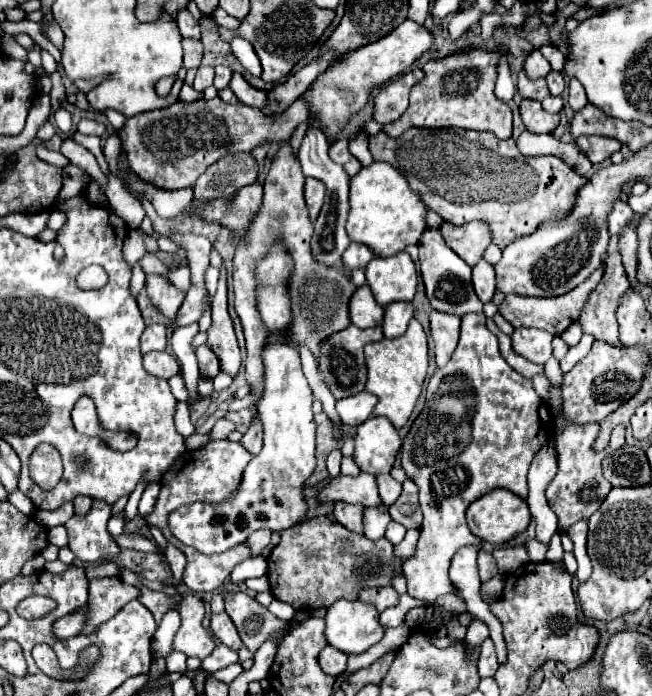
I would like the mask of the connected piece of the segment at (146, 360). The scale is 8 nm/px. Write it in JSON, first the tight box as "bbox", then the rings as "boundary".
{"bbox":[143,352,179,380],"boundary":[[[149,352],[143,356],[143,368],[159,378],[169,380],[171,376],[175,376],[179,372],[179,364],[177,360],[167,354],[167,352]]]}

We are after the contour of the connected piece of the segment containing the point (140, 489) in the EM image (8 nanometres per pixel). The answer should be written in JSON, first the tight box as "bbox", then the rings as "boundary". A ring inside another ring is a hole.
{"bbox":[124,480,147,523],"boundary":[[[141,480],[141,482],[137,484],[135,490],[129,496],[128,502],[124,509],[126,523],[128,523],[131,519],[133,519],[137,515],[138,504],[146,486],[147,482],[145,482],[145,480]]]}

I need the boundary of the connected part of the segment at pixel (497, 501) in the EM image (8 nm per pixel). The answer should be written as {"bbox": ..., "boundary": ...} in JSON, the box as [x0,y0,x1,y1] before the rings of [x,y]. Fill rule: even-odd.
{"bbox":[467,490,531,544],"boundary":[[[491,490],[467,508],[469,530],[485,542],[505,544],[525,532],[531,522],[529,506],[509,490]]]}

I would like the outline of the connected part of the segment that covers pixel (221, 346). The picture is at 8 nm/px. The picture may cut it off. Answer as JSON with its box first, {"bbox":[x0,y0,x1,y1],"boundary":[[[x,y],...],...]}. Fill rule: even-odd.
{"bbox":[207,268,241,378],"boundary":[[[221,268],[219,288],[217,294],[211,298],[211,326],[207,330],[207,346],[215,352],[219,360],[219,370],[229,374],[231,378],[237,376],[241,354],[233,330],[233,322],[227,312],[227,286],[225,286],[225,268]]]}

